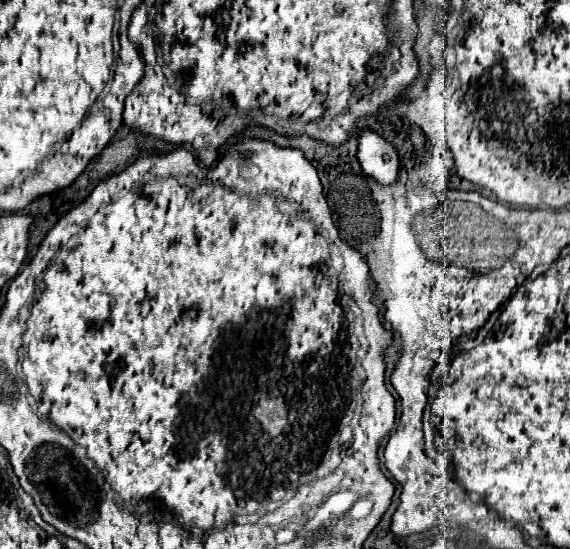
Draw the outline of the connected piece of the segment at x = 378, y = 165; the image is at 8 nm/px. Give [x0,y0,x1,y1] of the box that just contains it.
[358,130,400,186]

